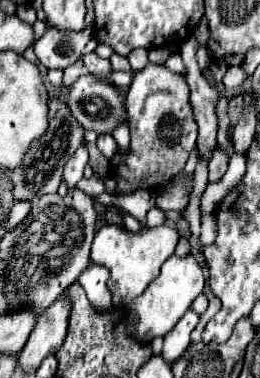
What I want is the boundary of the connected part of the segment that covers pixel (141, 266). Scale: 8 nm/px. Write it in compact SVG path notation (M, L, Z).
M104 225L94 237L90 261L110 269L108 289L112 291L114 305L124 307L132 303L132 299L136 299L148 287L148 283L158 277L160 267L174 253L176 243L178 243L178 233L166 225L142 227L138 233L132 233L122 225Z

